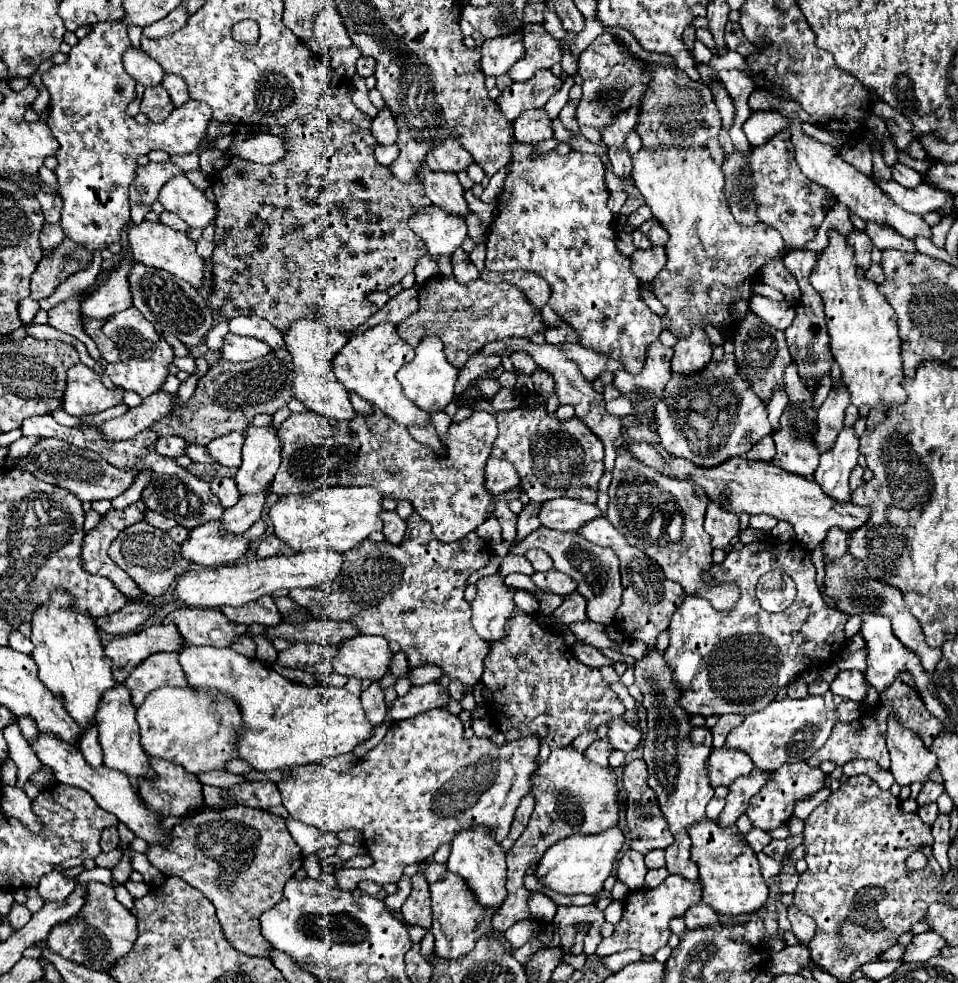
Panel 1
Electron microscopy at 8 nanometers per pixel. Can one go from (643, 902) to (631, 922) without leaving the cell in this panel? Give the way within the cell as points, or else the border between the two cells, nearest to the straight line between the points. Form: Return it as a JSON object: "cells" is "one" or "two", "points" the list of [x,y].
{"cells":"one","points":[[638,907],[636,920]]}

